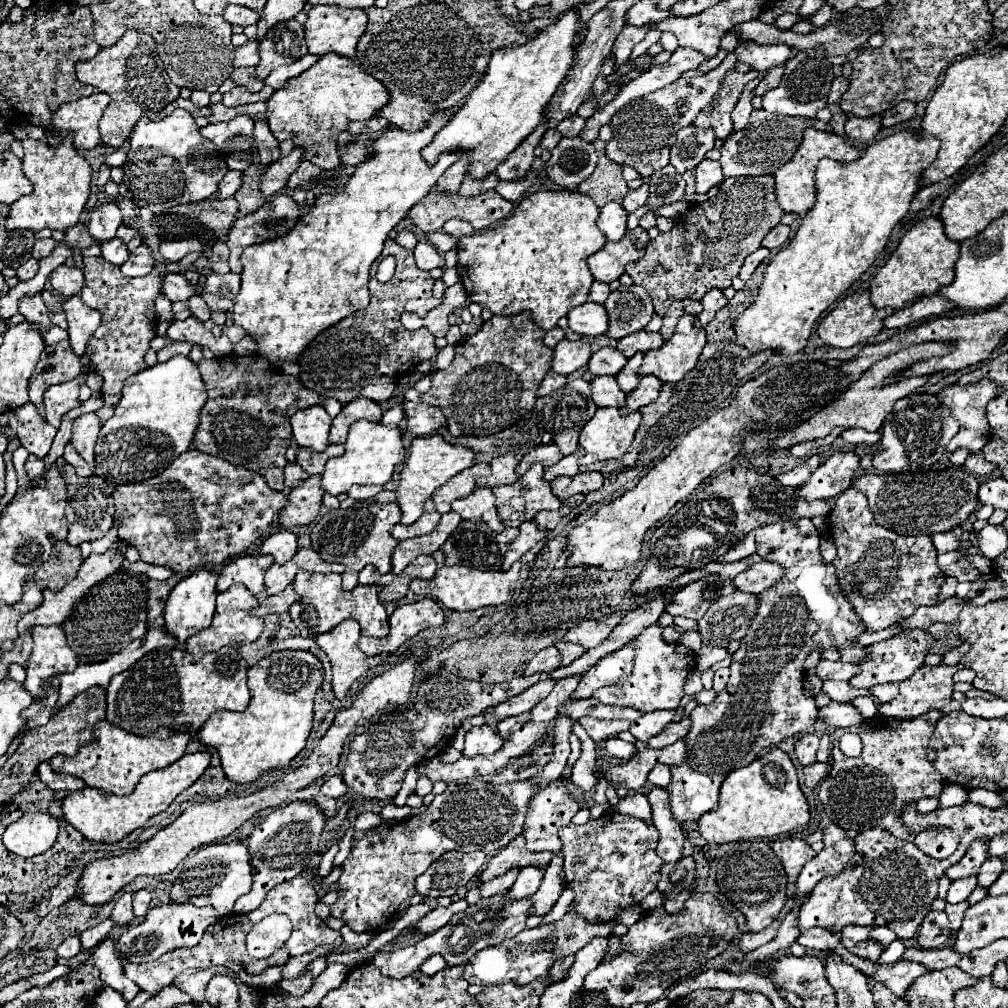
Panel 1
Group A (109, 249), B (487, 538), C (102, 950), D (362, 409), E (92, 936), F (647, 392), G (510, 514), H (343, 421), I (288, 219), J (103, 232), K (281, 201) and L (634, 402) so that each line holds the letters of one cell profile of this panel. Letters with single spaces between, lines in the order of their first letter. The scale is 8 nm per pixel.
A
B
C
D H
E
F L
G
I K
J

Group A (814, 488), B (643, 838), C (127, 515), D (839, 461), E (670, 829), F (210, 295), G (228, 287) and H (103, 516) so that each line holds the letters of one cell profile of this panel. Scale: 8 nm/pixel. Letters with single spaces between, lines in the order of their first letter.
A D
B
C
E
F G
H

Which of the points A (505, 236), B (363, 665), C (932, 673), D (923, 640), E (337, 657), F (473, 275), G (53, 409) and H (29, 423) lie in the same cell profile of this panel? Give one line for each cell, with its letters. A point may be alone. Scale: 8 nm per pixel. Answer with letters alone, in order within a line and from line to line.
A F
B E
C
D
G
H

